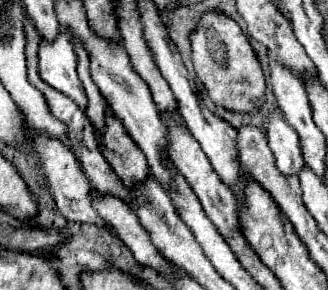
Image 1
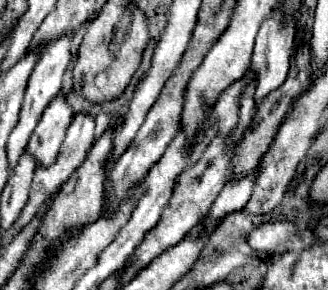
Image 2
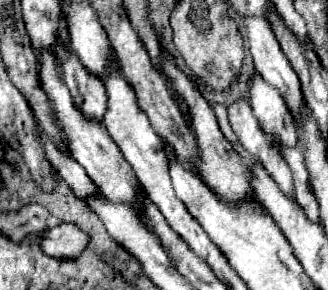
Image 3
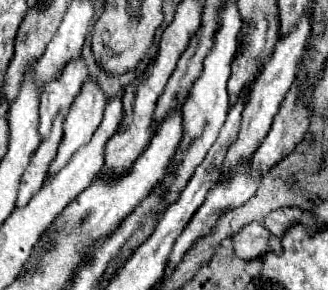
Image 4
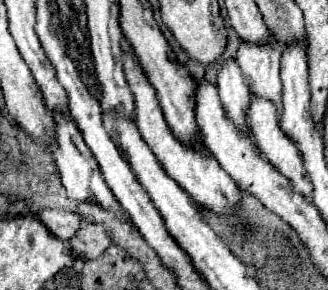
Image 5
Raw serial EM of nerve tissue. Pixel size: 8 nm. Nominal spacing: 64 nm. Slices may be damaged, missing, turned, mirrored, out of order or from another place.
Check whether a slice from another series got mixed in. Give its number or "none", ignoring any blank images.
none

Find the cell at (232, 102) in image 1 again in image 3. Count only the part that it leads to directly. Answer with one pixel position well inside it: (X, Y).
(213, 48)

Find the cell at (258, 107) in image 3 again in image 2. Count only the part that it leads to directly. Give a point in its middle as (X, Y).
(45, 142)

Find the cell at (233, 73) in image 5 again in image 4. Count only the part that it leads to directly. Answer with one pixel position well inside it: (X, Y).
(82, 120)

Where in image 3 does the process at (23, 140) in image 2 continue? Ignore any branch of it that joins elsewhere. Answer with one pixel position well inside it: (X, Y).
(266, 53)

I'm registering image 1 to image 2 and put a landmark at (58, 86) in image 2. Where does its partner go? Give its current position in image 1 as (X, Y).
(269, 86)

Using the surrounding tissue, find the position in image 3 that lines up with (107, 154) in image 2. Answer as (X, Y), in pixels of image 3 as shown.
(220, 154)

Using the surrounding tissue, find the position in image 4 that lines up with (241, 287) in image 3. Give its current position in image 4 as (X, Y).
(86, 287)

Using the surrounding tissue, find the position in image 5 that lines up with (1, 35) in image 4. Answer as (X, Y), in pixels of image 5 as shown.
(326, 35)

